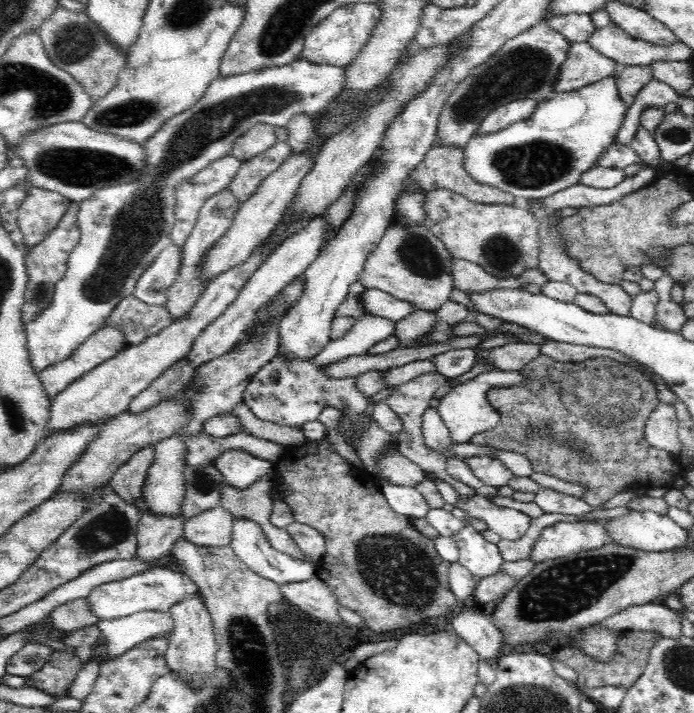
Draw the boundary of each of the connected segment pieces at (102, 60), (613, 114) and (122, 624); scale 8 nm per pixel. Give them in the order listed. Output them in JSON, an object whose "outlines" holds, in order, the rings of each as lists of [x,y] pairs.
{"outlines":[[[[64,7],[54,9],[44,19],[39,35],[49,60],[84,87],[93,105],[116,86],[121,70],[127,63],[128,50],[121,50],[119,46],[112,44],[85,11],[76,12]]],[[[610,76],[610,78],[604,78],[604,80],[583,86],[578,90],[557,92],[552,97],[544,101],[539,101],[532,116],[524,121],[516,122],[516,124],[512,124],[512,126],[508,126],[508,128],[504,128],[504,130],[498,130],[498,132],[492,132],[492,134],[476,133],[470,139],[470,142],[464,146],[464,167],[466,167],[466,171],[468,171],[468,174],[472,175],[472,178],[480,181],[480,183],[488,184],[488,186],[499,188],[504,192],[513,194],[515,197],[522,198],[546,198],[546,196],[552,196],[552,194],[556,194],[556,192],[560,192],[560,190],[570,188],[570,186],[580,183],[584,172],[588,172],[588,170],[594,168],[596,166],[596,160],[608,150],[608,146],[617,142],[617,134],[620,130],[620,126],[622,126],[622,120],[624,120],[624,116],[626,116],[626,110],[628,110],[628,105],[620,99],[618,92],[618,83],[614,76]]],[[[146,610],[124,618],[101,620],[95,624],[107,640],[107,655],[102,659],[120,656],[133,646],[149,638],[166,637],[172,634],[173,620],[169,611]]]]}

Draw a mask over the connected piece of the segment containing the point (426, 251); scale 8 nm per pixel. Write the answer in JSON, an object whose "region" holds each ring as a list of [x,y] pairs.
{"region":[[[394,214],[392,224],[389,225],[376,251],[368,258],[358,282],[365,289],[380,289],[388,292],[400,300],[416,305],[418,309],[435,311],[451,300],[450,294],[455,290],[452,258],[445,245],[426,228],[425,224],[408,225],[408,223],[402,223],[400,217],[396,217]]]}

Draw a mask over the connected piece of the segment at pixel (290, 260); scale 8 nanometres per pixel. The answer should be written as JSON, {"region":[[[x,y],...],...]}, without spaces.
{"region":[[[319,215],[312,218],[308,222],[308,226],[304,226],[300,230],[300,234],[294,234],[292,238],[288,238],[283,242],[270,256],[265,260],[250,276],[248,282],[237,299],[231,303],[230,306],[216,318],[212,324],[208,324],[200,337],[194,342],[191,352],[186,356],[188,361],[196,368],[199,364],[207,363],[214,358],[220,358],[222,354],[228,354],[234,345],[238,344],[245,338],[246,332],[252,326],[256,312],[268,302],[272,300],[278,292],[282,291],[286,286],[289,286],[295,279],[304,275],[304,272],[315,262],[316,258],[321,254],[325,243],[327,242],[327,217]]]}

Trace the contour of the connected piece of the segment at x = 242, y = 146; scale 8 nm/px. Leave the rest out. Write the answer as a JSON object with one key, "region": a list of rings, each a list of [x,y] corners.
{"region":[[[256,124],[234,142],[231,154],[241,161],[258,156],[276,144],[274,127],[269,124]]]}

